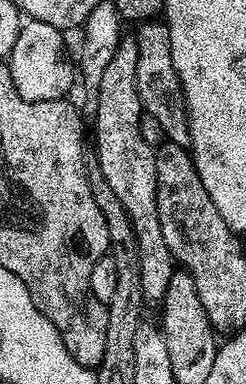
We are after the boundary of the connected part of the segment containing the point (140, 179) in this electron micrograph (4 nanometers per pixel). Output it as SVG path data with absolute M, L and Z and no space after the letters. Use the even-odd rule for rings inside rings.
M120 41L115 47L113 65L107 66L105 76L101 76L99 103L93 119L94 161L101 168L101 176L105 176L109 188L113 188L117 200L121 200L125 212L129 212L129 224L133 224L133 236L137 242L143 301L147 304L159 304L165 296L165 288L169 288L169 280L177 272L177 263L169 252L169 244L165 244L165 236L161 233L161 220L157 220L156 147L147 142L143 135L145 111L134 81L115 82L115 74L123 78L134 71L136 60L137 48L134 41Z

